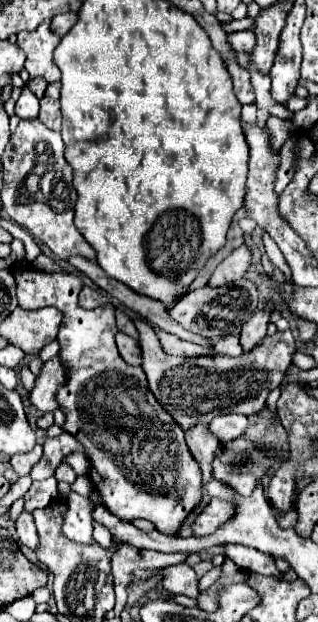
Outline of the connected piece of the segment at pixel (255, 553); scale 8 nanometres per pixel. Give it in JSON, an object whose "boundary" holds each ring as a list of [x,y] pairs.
{"boundary":[[[225,545],[225,555],[231,557],[241,569],[257,571],[269,577],[283,577],[283,573],[275,567],[275,559],[269,555],[263,555],[261,551],[243,545]]]}

